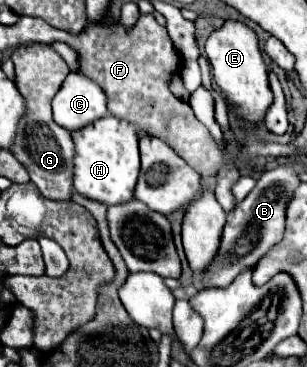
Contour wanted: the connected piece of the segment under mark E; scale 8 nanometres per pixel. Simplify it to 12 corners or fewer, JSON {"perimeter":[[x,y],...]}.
{"perimeter":[[227,19],[205,43],[217,87],[261,123],[273,103],[257,33]]}

